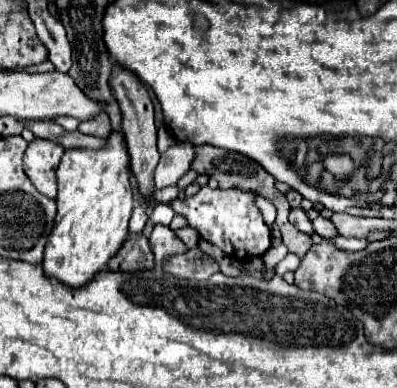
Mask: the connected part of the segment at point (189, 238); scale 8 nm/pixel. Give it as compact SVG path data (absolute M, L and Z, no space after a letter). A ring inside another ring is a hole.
M183 227L183 229L177 229L175 233L177 233L177 237L187 245L187 249L195 249L195 247L197 247L199 233L197 233L193 227Z

